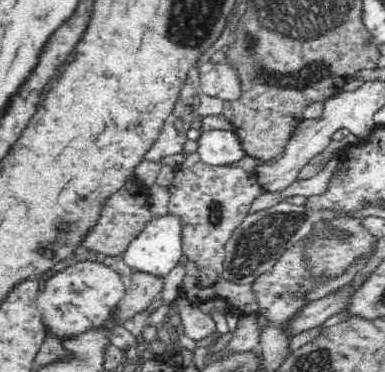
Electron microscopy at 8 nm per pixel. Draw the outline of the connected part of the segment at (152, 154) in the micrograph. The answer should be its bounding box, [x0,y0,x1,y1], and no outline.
[145,122,265,316]

